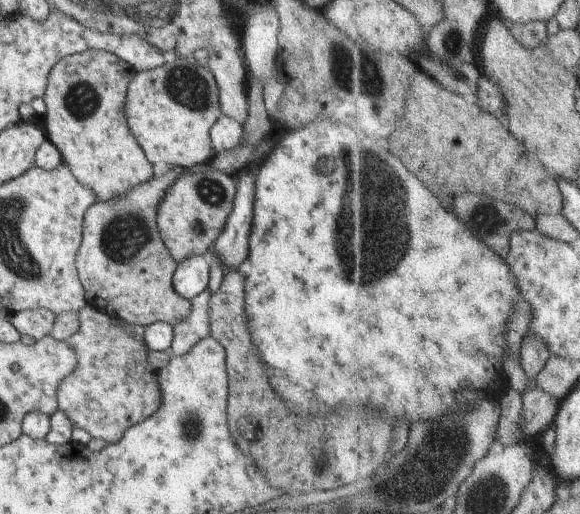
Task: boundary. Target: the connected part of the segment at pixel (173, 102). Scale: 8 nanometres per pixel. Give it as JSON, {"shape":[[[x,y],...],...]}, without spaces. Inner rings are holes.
{"shape":[[[183,55],[182,58],[175,58],[159,68],[134,74],[127,89],[123,112],[131,134],[135,136],[135,140],[152,165],[165,162],[165,164],[188,168],[204,165],[211,160],[215,155],[211,148],[211,130],[222,113],[219,106],[220,89],[208,67],[200,66],[193,55]]]}

